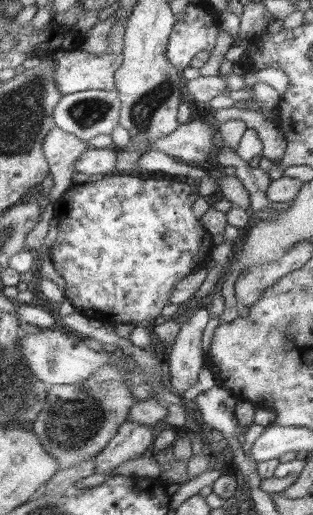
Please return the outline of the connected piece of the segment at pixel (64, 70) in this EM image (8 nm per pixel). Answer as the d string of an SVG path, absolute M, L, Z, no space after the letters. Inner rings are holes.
M81 47L74 51L57 50L48 58L57 61L53 78L63 95L84 90L113 90L115 74L122 64L122 54L91 54Z

